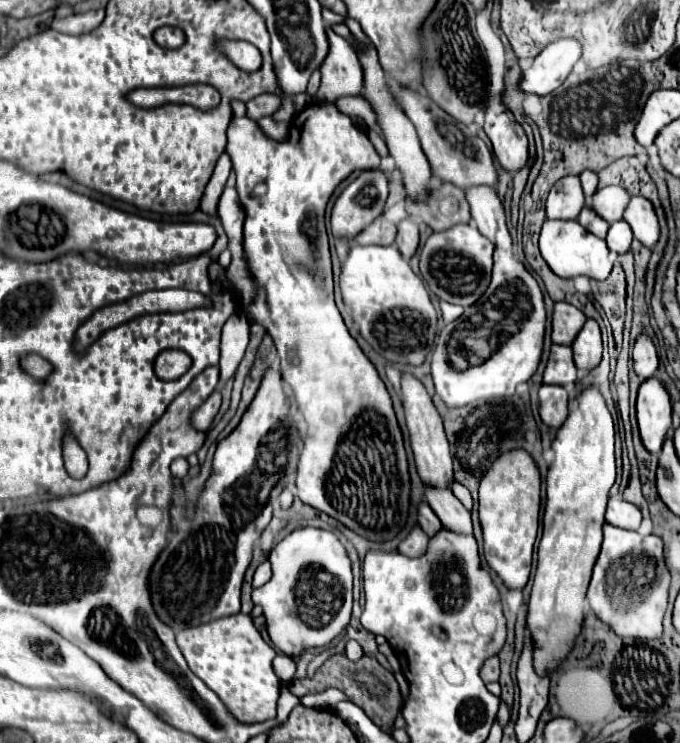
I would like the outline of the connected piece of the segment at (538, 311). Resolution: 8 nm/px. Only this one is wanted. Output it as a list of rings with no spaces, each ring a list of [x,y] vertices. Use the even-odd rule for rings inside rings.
[[[489,186],[465,188],[465,198],[479,232],[495,244],[495,264],[493,280],[481,300],[465,308],[463,316],[447,324],[435,340],[431,356],[433,384],[435,392],[447,408],[469,405],[477,408],[513,396],[517,384],[527,382],[535,374],[541,360],[545,336],[543,294],[535,278],[511,252],[511,234],[507,230],[505,212],[495,190]],[[457,342],[461,344],[461,348],[457,348]]]

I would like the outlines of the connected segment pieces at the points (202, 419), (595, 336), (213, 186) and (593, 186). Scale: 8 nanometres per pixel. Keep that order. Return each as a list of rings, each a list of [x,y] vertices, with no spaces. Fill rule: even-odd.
[[[213,392],[193,414],[191,414],[191,426],[201,430],[201,432],[207,432],[215,414],[219,412],[219,406],[221,406],[221,394],[219,392]]]
[[[587,318],[581,332],[571,344],[573,360],[579,370],[593,370],[601,362],[601,332],[593,318]]]
[[[221,154],[217,164],[215,164],[215,170],[213,170],[213,174],[209,178],[209,184],[205,186],[205,192],[201,196],[201,210],[203,212],[215,214],[217,200],[219,200],[223,188],[225,188],[229,172],[231,172],[231,158],[227,154]]]
[[[585,170],[579,178],[581,178],[581,186],[583,186],[583,192],[585,192],[585,198],[589,200],[593,196],[593,192],[597,190],[597,174]]]

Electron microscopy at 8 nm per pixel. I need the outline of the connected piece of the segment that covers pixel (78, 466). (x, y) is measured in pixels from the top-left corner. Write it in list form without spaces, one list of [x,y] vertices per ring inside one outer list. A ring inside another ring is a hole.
[[[67,440],[65,442],[65,450],[63,450],[64,465],[71,477],[82,478],[88,470],[87,455],[75,440]]]

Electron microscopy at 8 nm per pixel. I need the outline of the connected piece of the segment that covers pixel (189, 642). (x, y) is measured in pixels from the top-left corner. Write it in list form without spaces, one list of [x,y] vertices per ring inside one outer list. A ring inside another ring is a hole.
[[[239,612],[235,616],[181,630],[177,634],[177,646],[181,648],[191,672],[223,700],[237,720],[257,722],[275,718],[279,698],[279,678],[271,668],[275,650],[261,638],[249,614]]]

